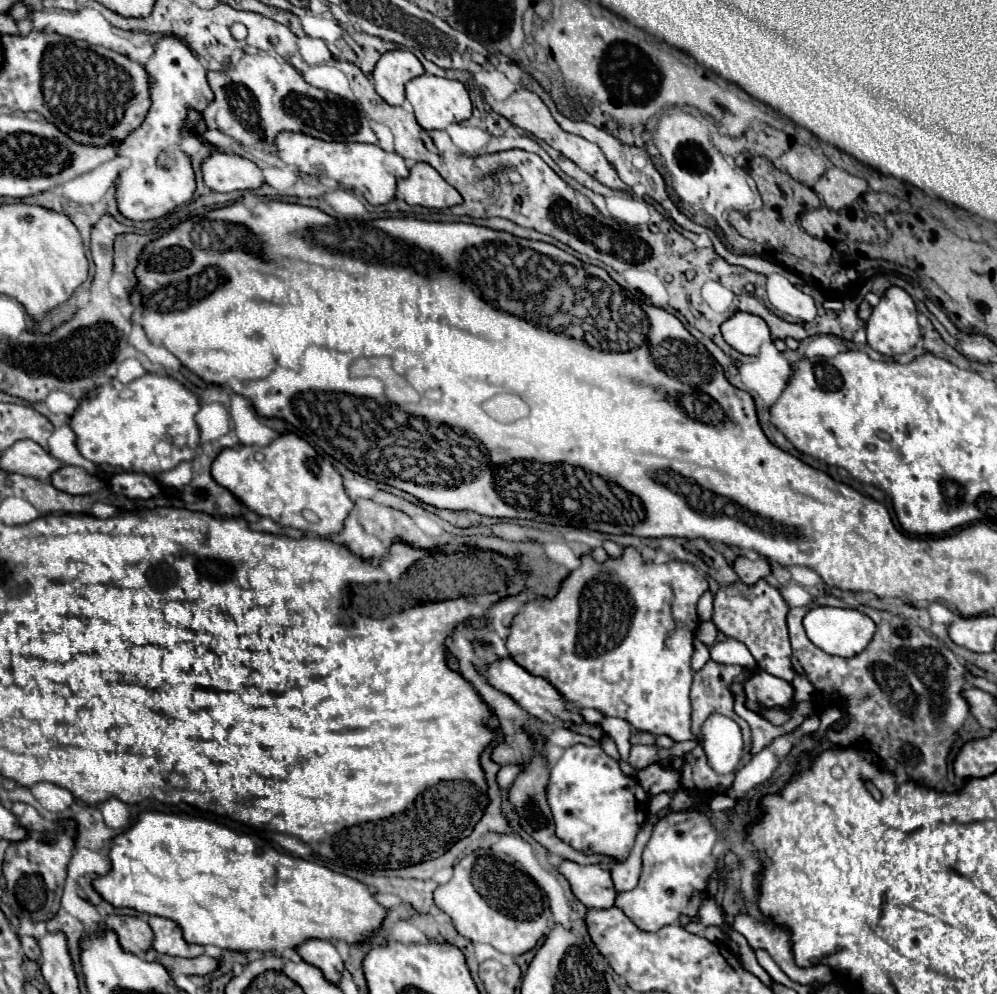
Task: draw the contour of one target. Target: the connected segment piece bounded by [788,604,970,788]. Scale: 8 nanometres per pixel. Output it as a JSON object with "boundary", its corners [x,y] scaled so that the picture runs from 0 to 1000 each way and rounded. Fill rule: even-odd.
{"boundary":[[[861,608],[859,612],[875,622],[879,636],[867,656],[857,662],[830,660],[814,650],[804,630],[804,622],[812,612],[794,612],[790,616],[790,634],[796,672],[812,684],[820,700],[847,704],[847,732],[828,736],[837,751],[867,748],[883,763],[887,773],[903,769],[911,783],[923,791],[941,793],[951,779],[953,755],[973,720],[973,710],[965,700],[969,672],[941,642],[931,640],[921,628],[873,610]]]}

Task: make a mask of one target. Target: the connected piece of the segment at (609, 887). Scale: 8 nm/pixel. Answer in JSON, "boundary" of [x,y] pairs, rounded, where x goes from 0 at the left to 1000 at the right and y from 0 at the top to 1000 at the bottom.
{"boundary":[[[566,865],[560,875],[570,883],[576,901],[590,913],[610,915],[616,911],[620,901],[612,875],[602,871],[582,871],[578,867]]]}

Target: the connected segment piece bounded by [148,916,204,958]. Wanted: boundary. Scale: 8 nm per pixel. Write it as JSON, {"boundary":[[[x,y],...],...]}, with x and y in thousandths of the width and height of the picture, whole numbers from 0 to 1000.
{"boundary":[[[150,922],[148,928],[154,938],[152,954],[156,958],[169,960],[169,962],[183,962],[183,964],[197,964],[205,960],[205,952],[189,950],[183,944],[183,934],[175,926],[162,924],[162,922]]]}

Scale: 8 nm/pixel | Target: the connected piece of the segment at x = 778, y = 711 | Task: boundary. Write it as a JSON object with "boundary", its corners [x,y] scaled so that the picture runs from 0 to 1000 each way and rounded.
{"boundary":[[[766,712],[764,718],[766,718],[776,730],[784,730],[784,728],[792,722],[792,716],[790,716],[790,714],[784,714],[784,712]]]}

